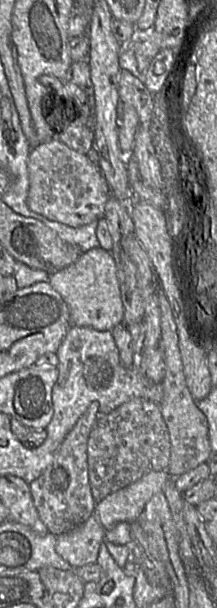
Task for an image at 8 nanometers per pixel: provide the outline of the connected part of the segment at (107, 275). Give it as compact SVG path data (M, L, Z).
M101 247L83 253L74 263L49 276L49 283L67 303L72 325L111 331L124 321L117 265L110 251Z

